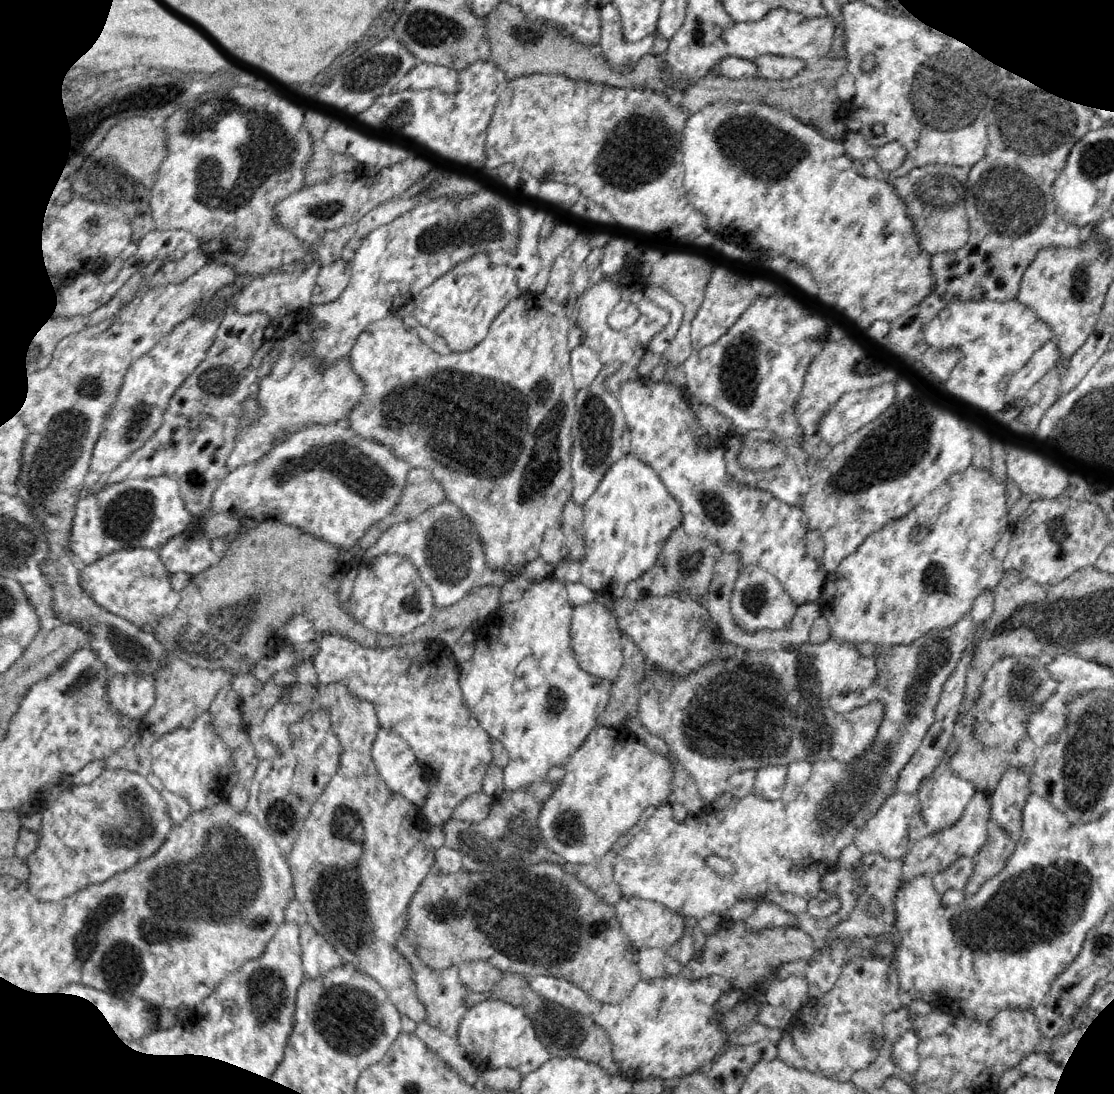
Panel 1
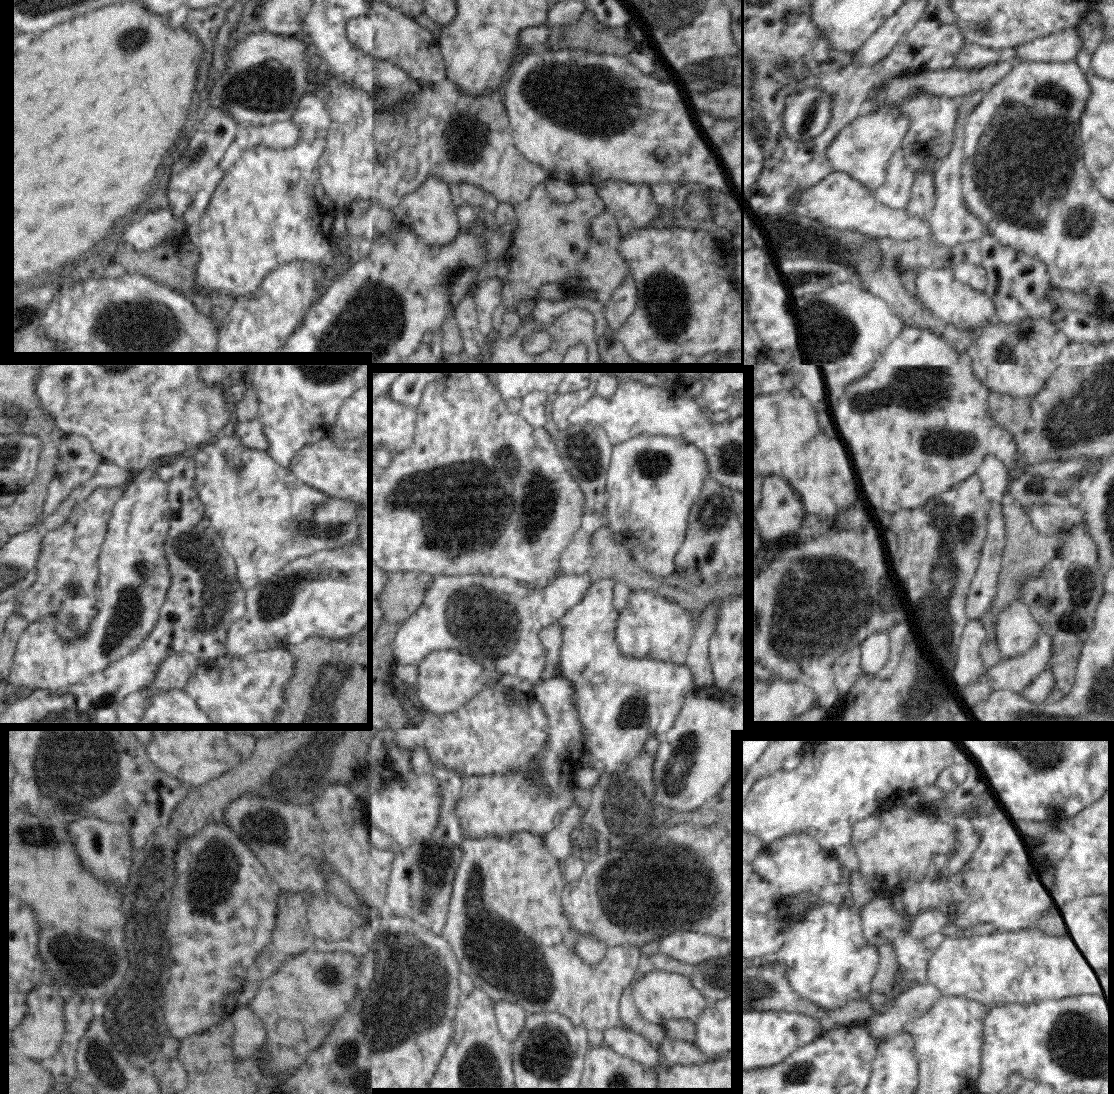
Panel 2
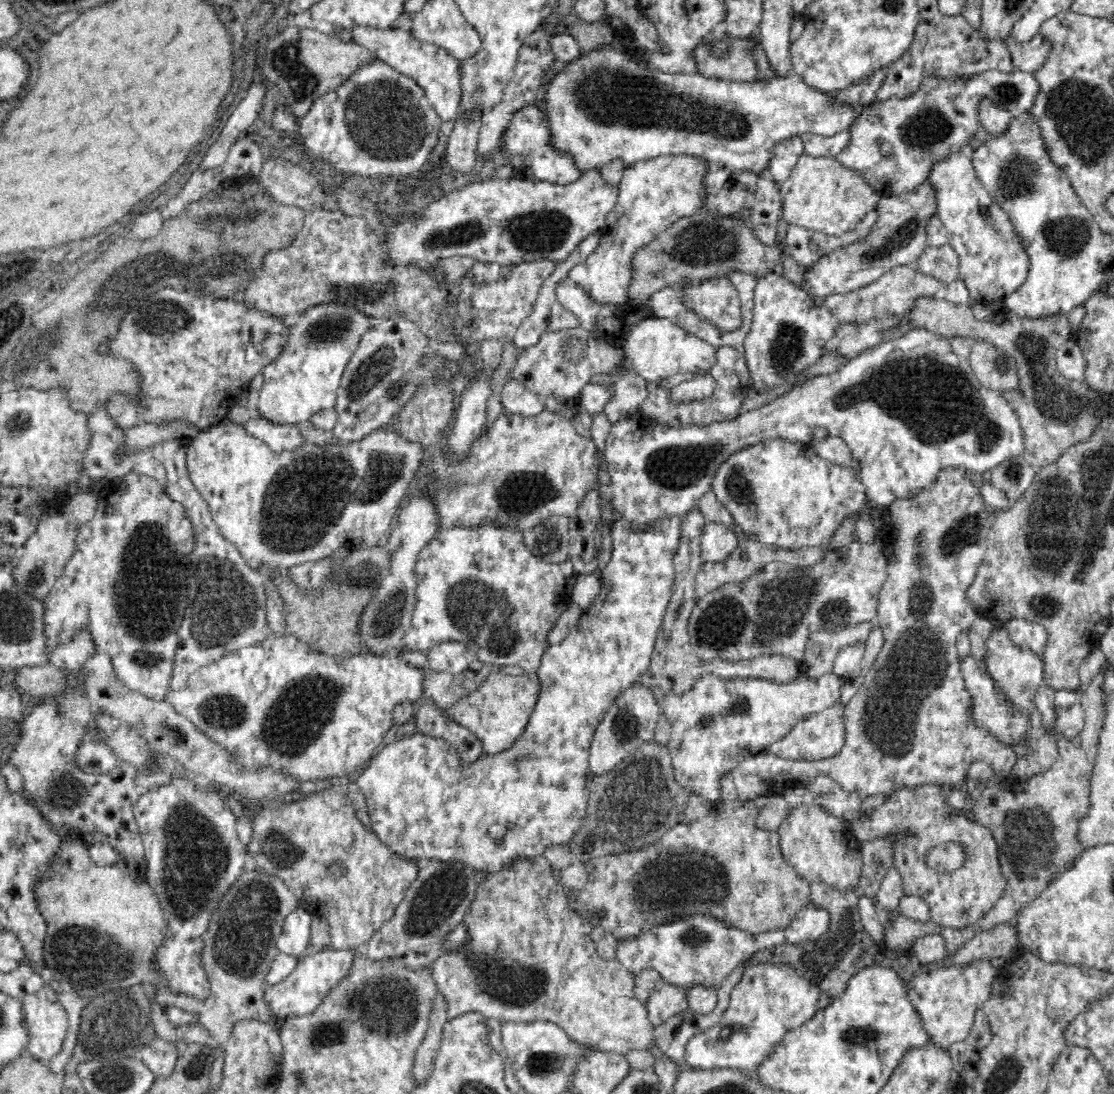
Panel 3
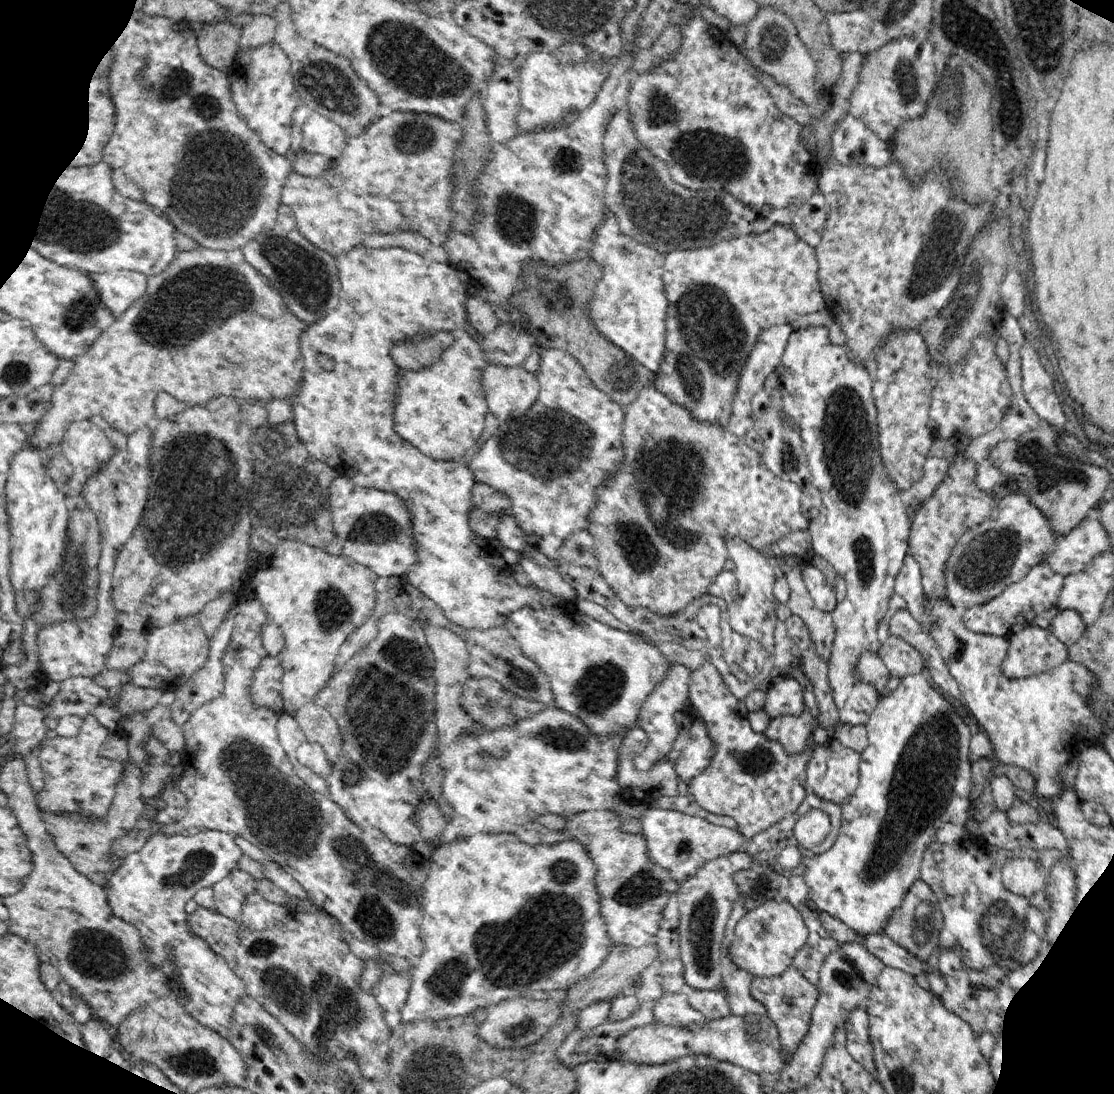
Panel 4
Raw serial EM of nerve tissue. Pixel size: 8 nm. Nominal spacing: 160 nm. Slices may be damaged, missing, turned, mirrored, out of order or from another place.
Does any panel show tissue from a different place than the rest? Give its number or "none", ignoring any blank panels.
none

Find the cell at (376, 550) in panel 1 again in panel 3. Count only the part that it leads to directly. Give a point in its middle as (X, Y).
(502, 609)

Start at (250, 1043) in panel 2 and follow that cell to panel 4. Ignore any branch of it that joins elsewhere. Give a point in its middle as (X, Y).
(260, 29)

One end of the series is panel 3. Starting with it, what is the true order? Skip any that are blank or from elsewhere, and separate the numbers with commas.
3, 4, 2, 1

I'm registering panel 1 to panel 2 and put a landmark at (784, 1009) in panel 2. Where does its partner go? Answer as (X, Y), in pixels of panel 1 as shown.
(603, 1061)

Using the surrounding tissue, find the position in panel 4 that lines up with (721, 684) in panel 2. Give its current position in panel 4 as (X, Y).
(374, 615)

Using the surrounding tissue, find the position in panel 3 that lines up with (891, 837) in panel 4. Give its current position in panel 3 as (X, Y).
(677, 113)

